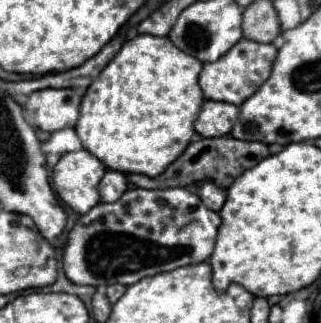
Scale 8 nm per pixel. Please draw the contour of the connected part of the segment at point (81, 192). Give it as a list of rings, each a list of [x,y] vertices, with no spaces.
[[[88,150],[64,154],[52,170],[52,184],[58,196],[78,214],[86,214],[100,202],[98,182],[106,174],[104,164]]]

